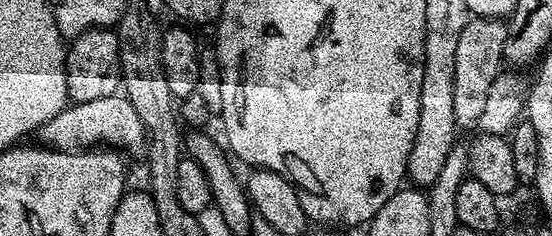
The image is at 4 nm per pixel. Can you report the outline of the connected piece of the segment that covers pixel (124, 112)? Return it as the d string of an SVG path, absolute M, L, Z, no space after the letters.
M121 93L67 105L66 109L61 110L56 116L52 116L52 120L48 120L36 131L36 138L41 145L52 150L88 150L106 147L119 152L138 149L141 151L148 142L146 128L140 120L140 116L136 116L136 108L132 108L132 104Z

